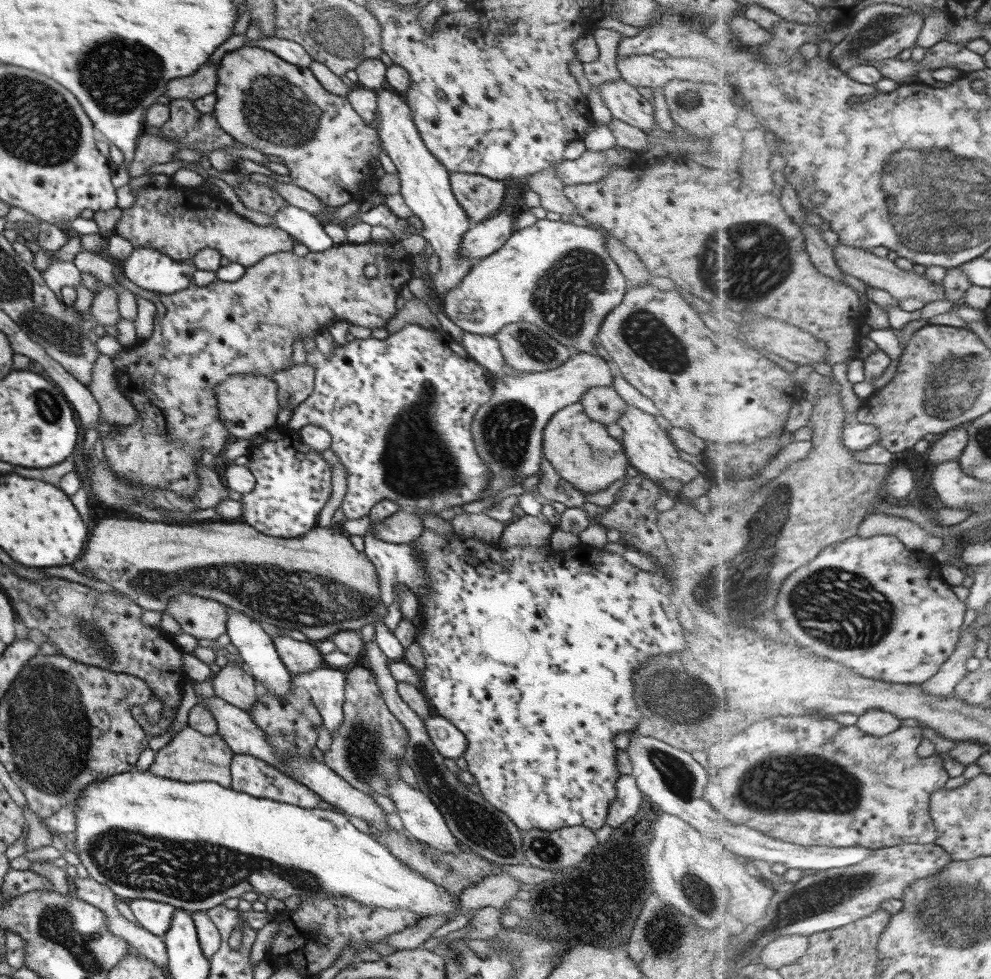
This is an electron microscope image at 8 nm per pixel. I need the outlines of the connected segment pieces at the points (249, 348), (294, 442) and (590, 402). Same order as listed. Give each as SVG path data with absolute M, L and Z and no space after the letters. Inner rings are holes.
M392 236L390 241L384 244L375 244L372 241L358 245L347 243L336 245L324 252L309 252L305 256L298 256L292 253L292 251L278 252L264 257L260 262L254 264L254 266L247 267L245 273L234 282L224 282L223 280L216 279L206 286L192 284L188 288L172 294L158 293L158 300L166 307L166 314L163 316L155 314L153 316L154 328L149 339L129 346L125 351L119 352L117 355L111 357L112 364L114 364L115 368L115 379L118 390L120 390L124 398L127 398L131 402L137 412L136 422L131 425L124 425L121 429L116 429L101 438L102 448L104 449L107 465L111 468L111 472L119 478L129 480L129 482L139 482L143 488L155 486L155 488L171 490L181 497L194 497L200 484L199 474L195 466L197 466L197 460L199 460L199 458L201 459L202 450L208 449L208 452L216 456L224 452L226 446L233 440L229 430L222 424L222 421L219 421L218 399L215 395L214 386L218 386L219 382L222 382L228 376L234 374L249 374L252 372L258 376L270 378L275 372L283 368L289 368L289 366L293 365L292 344L294 344L298 338L304 339L306 336L315 338L319 332L331 326L335 320L345 320L350 324L364 326L364 328L370 328L370 330L373 328L385 328L388 321L397 314L396 296L412 277L412 267L414 264L412 258L413 255L408 253L407 250L402 249L400 244L398 244L396 236ZM374 265L378 272L376 272L376 276L368 278L368 276L364 274L364 270L366 270L366 266Z
M276 424L251 440L247 466L255 476L252 492L242 494L243 516L239 519L262 534L278 538L296 538L317 526L318 514L332 494L332 465L321 453L306 446L298 430Z
M595 386L585 392L579 401L591 419L604 425L616 423L627 409L626 401L613 386Z

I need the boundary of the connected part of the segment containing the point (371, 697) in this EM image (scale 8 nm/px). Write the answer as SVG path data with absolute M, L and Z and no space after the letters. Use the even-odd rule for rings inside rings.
M358 663L346 672L344 687L344 722L332 737L329 751L324 751L324 763L352 787L372 795L388 795L388 783L399 776L399 760L404 756L409 734L396 719L382 698L376 676Z

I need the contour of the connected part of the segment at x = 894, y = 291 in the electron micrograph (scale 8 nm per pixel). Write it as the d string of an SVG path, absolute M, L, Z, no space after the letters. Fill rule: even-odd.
M842 243L836 248L835 255L839 265L847 274L856 276L870 287L887 290L898 301L914 297L923 298L924 300L928 299L933 303L948 298L945 283L931 281L929 278L926 278L925 273L920 274L913 270L903 270L895 261L890 260L887 256L876 256L876 254L872 253L872 250L869 251L858 247L844 245Z

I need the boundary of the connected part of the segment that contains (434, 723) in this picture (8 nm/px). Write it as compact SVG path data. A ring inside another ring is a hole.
M436 715L424 719L423 722L436 750L442 756L454 760L463 756L467 749L467 740L454 724Z

